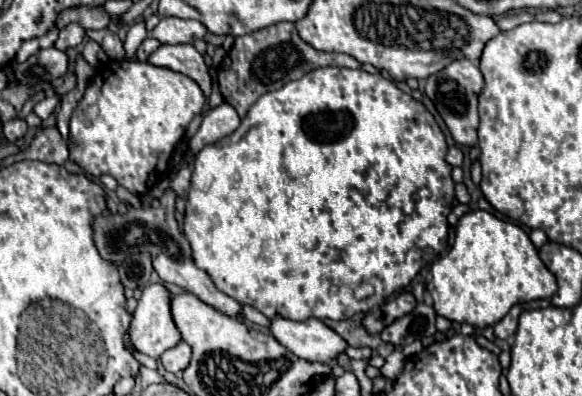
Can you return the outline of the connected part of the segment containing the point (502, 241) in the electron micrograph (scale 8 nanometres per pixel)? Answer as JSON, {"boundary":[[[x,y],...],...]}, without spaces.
{"boundary":[[[470,211],[460,217],[454,233],[456,235],[452,249],[446,257],[438,259],[430,271],[432,277],[428,283],[428,293],[434,299],[434,309],[438,315],[450,321],[470,323],[474,327],[488,327],[496,325],[510,311],[512,305],[532,299],[546,299],[556,293],[556,277],[544,267],[536,247],[522,227],[502,221],[488,211]]]}

